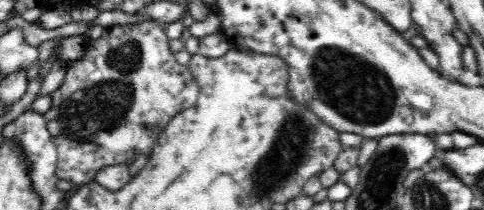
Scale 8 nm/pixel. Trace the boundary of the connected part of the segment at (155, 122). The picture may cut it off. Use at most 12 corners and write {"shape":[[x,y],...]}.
{"shape":[[155,21],[105,29],[43,114],[76,185],[150,155],[199,84]]}

